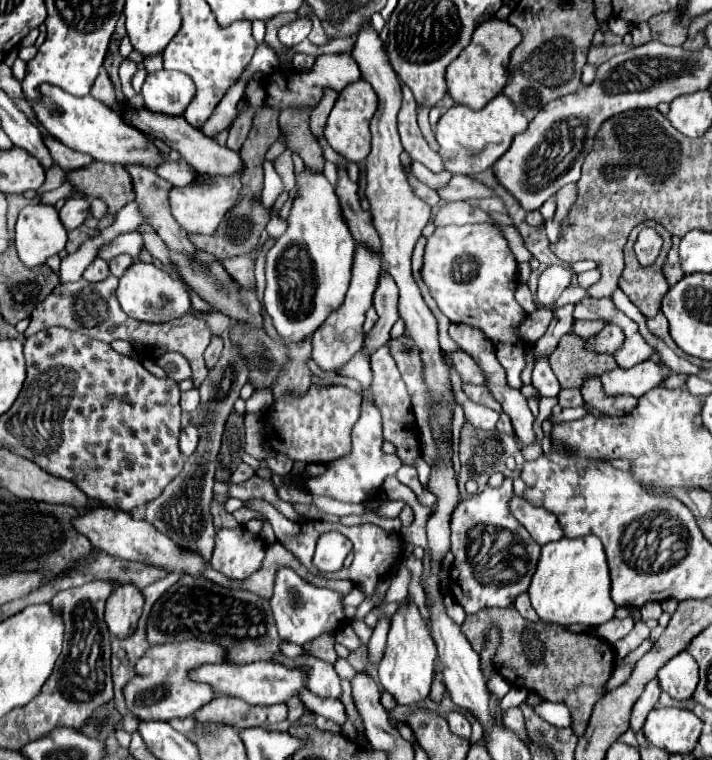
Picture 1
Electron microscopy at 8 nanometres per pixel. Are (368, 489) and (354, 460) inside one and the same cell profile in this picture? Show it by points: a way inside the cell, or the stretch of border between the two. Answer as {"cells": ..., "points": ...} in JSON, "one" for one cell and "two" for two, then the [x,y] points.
{"cells":"one","points":[[365,482]]}

